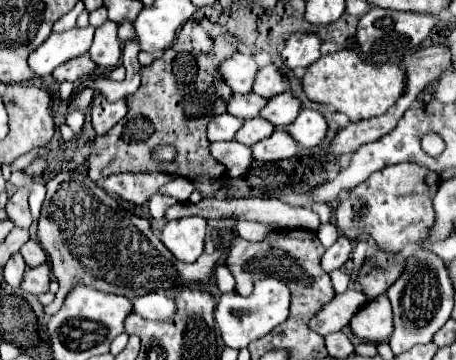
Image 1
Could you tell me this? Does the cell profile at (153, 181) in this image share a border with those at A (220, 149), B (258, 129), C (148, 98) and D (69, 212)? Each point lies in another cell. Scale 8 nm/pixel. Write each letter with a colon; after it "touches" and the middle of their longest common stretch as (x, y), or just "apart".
A: apart
B: apart
C: touches (141, 173)
D: touches (108, 193)

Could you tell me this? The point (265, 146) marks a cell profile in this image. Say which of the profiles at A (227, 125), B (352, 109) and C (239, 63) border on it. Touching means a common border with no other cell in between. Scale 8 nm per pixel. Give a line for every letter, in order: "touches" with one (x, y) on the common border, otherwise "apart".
A: apart
B: apart
C: apart

